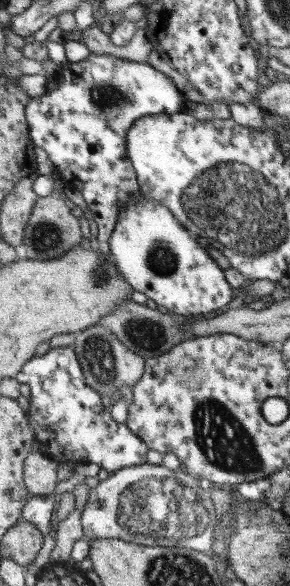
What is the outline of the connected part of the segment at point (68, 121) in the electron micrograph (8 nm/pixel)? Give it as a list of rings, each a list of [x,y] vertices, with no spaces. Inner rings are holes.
[[[92,52],[83,62],[68,63],[51,88],[45,94],[32,98],[31,104],[27,105],[27,120],[34,146],[47,153],[67,186],[82,193],[93,213],[93,220],[98,228],[97,239],[101,245],[107,244],[111,238],[123,207],[143,195],[138,174],[130,159],[130,128],[145,116],[183,113],[185,101],[175,80],[171,80],[151,64],[127,61],[113,54]]]

